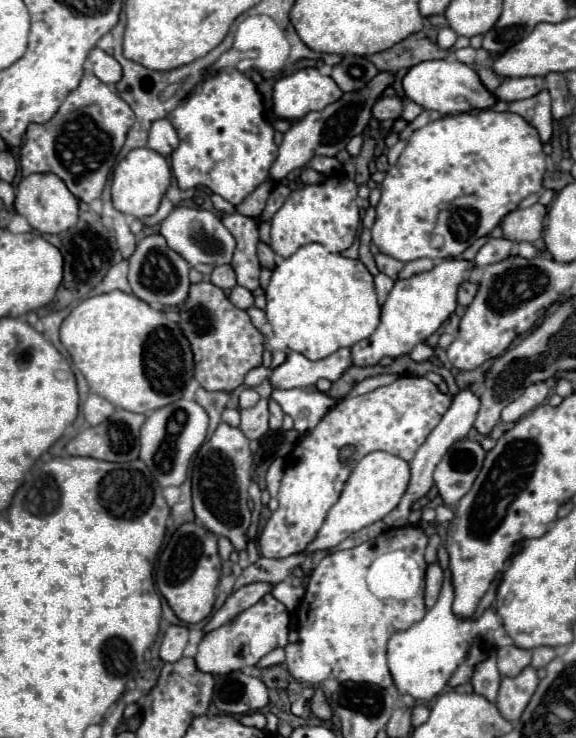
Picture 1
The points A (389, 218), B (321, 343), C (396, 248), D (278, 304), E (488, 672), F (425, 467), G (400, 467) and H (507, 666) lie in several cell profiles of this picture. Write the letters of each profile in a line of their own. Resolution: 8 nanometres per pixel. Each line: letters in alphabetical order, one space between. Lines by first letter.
A C
B D
E
F
G
H

